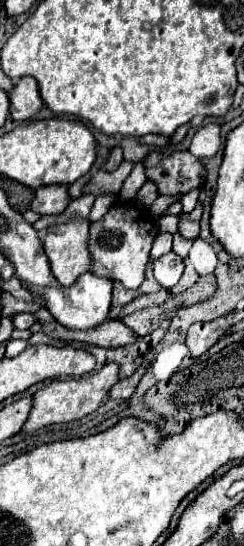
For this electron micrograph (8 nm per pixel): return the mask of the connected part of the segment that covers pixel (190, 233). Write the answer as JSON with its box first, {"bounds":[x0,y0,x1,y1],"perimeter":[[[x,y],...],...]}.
{"bounds":[180,204,202,240],"perimeter":[[[198,204],[192,214],[180,218],[180,234],[188,240],[196,240],[200,234],[200,216],[202,216],[202,204]]]}

